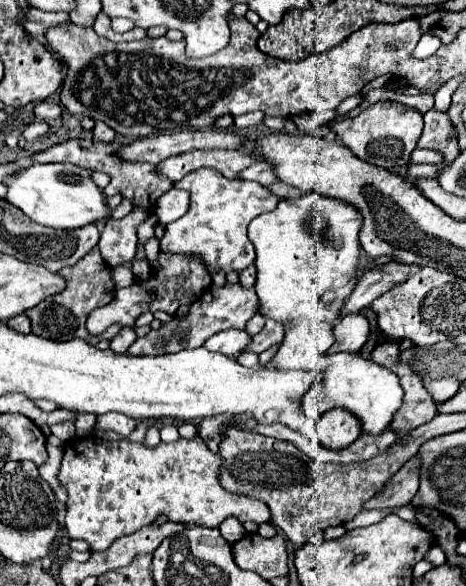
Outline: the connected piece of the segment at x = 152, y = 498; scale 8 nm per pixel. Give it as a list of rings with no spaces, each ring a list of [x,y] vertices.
[[[91,435],[91,437],[75,437],[73,443],[65,445],[65,453],[63,453],[63,459],[61,459],[61,465],[59,465],[59,473],[57,473],[57,479],[59,479],[59,485],[66,489],[68,492],[67,501],[67,514],[65,517],[65,526],[67,526],[68,535],[71,539],[83,539],[91,545],[91,551],[105,551],[109,549],[109,545],[119,539],[119,537],[125,537],[125,535],[131,535],[135,531],[139,531],[141,527],[145,525],[151,525],[159,515],[165,515],[169,521],[175,521],[175,523],[187,523],[187,525],[205,525],[205,527],[219,527],[223,519],[227,519],[229,515],[235,515],[239,521],[255,521],[255,523],[265,523],[271,519],[271,511],[267,511],[267,505],[263,505],[263,501],[255,501],[253,497],[243,497],[241,493],[231,493],[227,489],[223,489],[219,485],[219,465],[221,465],[221,457],[219,453],[211,453],[211,449],[207,449],[207,443],[195,435],[191,439],[179,439],[179,441],[173,441],[173,443],[159,443],[157,447],[147,447],[145,443],[133,443],[133,441],[105,441],[97,435]]]

